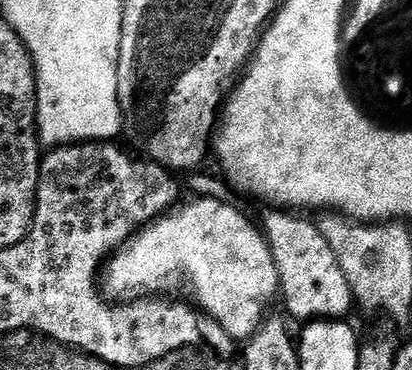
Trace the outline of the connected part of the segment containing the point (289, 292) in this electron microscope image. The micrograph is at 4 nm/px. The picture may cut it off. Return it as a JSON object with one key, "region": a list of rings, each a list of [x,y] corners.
{"region":[[[272,210],[264,216],[262,231],[264,239],[268,241],[272,257],[276,263],[276,269],[280,275],[279,295],[284,296],[284,304],[288,312],[296,320],[301,322],[323,321],[325,318],[344,318],[347,312],[354,307],[350,282],[346,282],[346,274],[342,274],[342,266],[338,266],[338,258],[321,234],[319,227],[308,220],[303,220],[303,215],[293,214],[288,210]]]}

